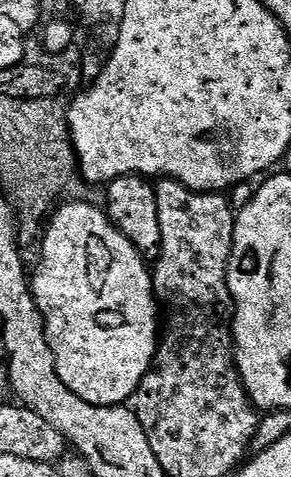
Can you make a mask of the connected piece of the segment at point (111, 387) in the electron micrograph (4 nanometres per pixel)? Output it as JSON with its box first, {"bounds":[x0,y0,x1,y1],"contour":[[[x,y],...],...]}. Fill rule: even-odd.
{"bounds":[30,202,161,406],"contour":[[[64,202],[50,215],[45,229],[41,234],[43,251],[39,254],[39,263],[33,266],[33,273],[30,275],[31,295],[35,298],[37,308],[43,317],[45,324],[45,336],[49,348],[53,352],[55,371],[57,376],[67,388],[81,400],[98,406],[122,406],[130,403],[139,389],[141,380],[151,370],[155,360],[155,352],[159,349],[161,337],[161,307],[155,297],[155,280],[152,271],[149,269],[149,262],[144,255],[133,245],[121,231],[119,231],[111,219],[107,216],[106,209],[89,202]]]}

